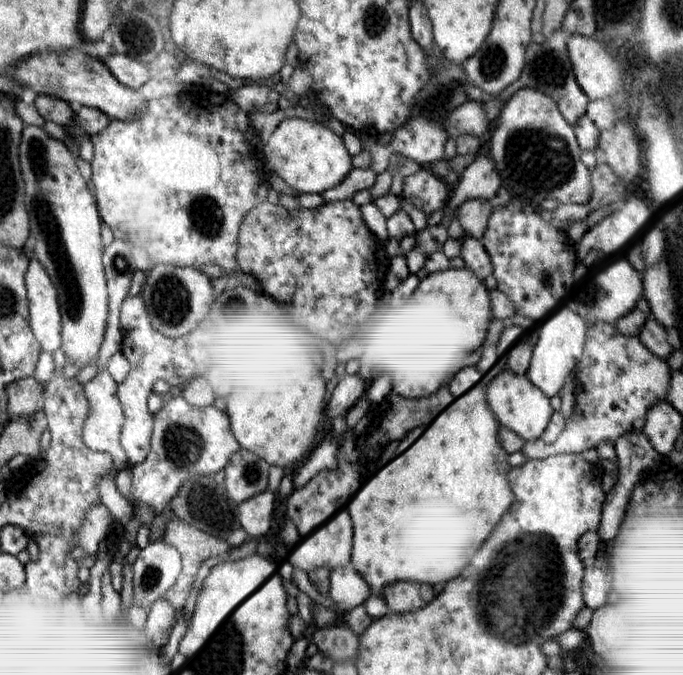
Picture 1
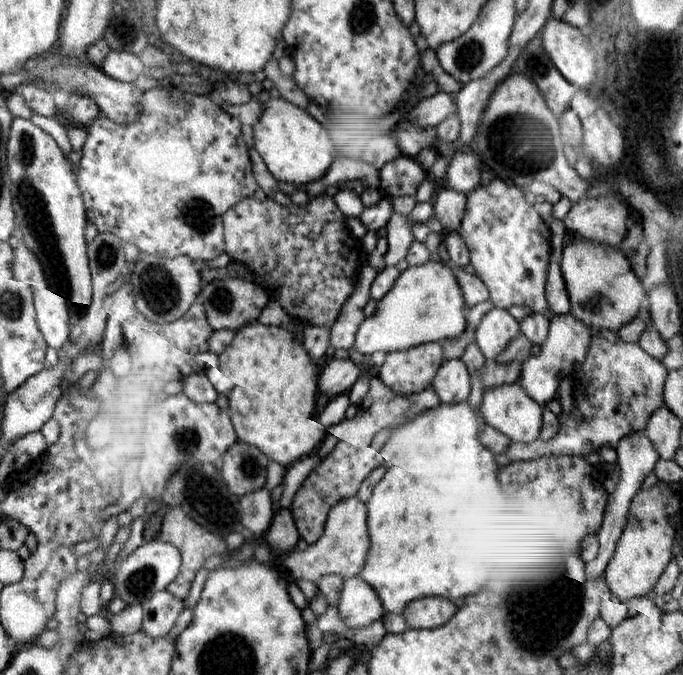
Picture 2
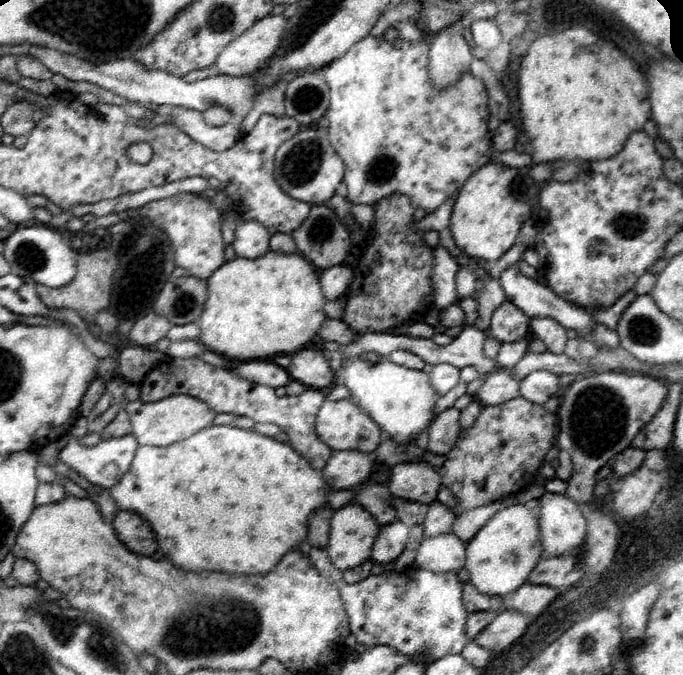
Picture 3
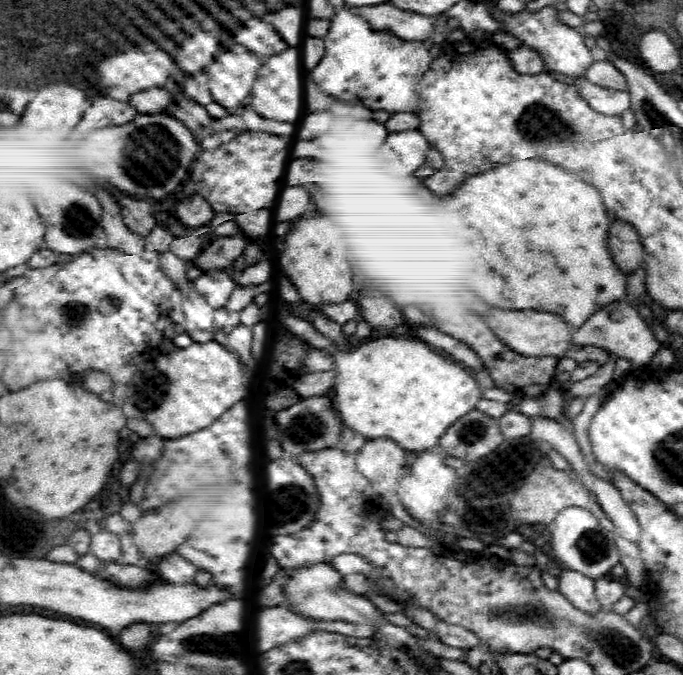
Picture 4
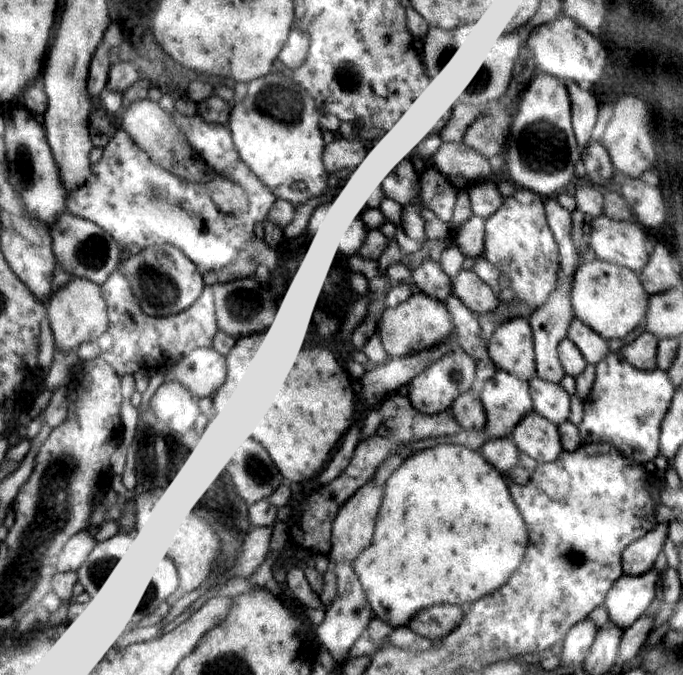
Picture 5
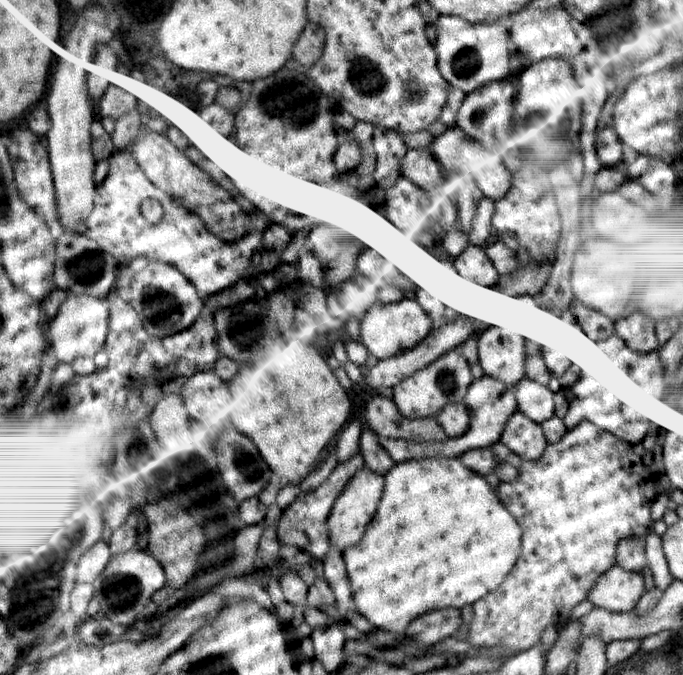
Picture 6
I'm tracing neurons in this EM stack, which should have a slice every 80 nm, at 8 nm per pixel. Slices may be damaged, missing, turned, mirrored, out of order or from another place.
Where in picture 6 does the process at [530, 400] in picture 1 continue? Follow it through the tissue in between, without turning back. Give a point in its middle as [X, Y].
[527, 440]

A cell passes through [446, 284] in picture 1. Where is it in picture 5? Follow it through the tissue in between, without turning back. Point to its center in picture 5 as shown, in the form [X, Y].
[415, 326]

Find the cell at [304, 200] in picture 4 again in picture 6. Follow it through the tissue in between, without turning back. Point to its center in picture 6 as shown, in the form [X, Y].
[473, 265]

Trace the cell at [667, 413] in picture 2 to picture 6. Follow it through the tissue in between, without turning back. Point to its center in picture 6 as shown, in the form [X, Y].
[682, 467]

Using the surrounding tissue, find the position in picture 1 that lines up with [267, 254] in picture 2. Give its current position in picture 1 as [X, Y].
[281, 264]

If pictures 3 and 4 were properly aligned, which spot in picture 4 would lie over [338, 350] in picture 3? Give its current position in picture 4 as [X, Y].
[347, 323]

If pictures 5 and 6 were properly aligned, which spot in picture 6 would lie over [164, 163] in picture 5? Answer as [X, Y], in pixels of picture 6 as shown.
[164, 182]

